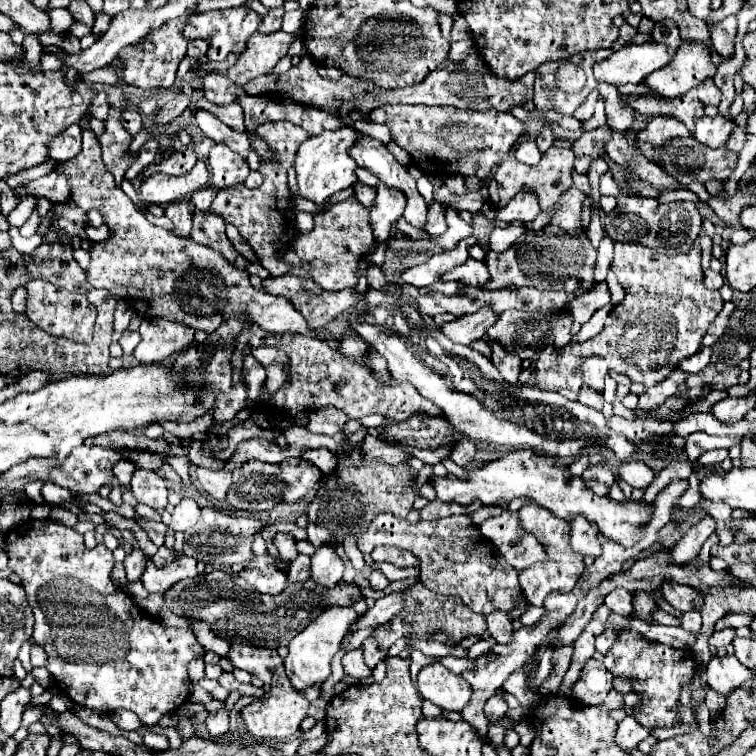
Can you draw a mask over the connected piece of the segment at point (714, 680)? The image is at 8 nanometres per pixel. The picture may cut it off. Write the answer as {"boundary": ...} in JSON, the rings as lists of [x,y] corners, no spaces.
{"boundary":[[[712,656],[712,660],[706,666],[706,676],[708,676],[708,684],[718,690],[722,696],[726,696],[728,692],[732,692],[736,686],[740,686],[742,682],[746,682],[748,678],[752,678],[752,670],[746,668],[744,664],[740,664],[740,660],[736,656]]]}

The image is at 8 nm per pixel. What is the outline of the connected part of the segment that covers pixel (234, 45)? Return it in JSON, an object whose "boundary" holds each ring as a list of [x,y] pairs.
{"boundary":[[[238,6],[238,8],[224,8],[224,10],[210,10],[210,12],[200,12],[188,18],[184,26],[184,36],[188,40],[194,38],[206,38],[210,40],[210,58],[216,62],[222,62],[228,58],[228,54],[238,54],[242,56],[244,50],[248,48],[250,36],[258,30],[262,18],[248,6]]]}

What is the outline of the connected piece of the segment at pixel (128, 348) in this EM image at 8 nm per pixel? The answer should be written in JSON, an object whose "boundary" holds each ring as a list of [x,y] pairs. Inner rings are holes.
{"boundary":[[[124,330],[122,332],[122,338],[120,338],[120,346],[124,350],[124,354],[132,354],[132,350],[136,348],[136,344],[140,342],[140,334],[134,332],[134,330]]]}

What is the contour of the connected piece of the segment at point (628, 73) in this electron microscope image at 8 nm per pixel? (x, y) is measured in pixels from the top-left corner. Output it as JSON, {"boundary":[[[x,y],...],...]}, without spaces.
{"boundary":[[[632,44],[618,52],[612,52],[610,58],[594,64],[594,76],[596,80],[614,86],[640,84],[650,72],[668,66],[672,60],[674,52],[670,52],[664,44]]]}

